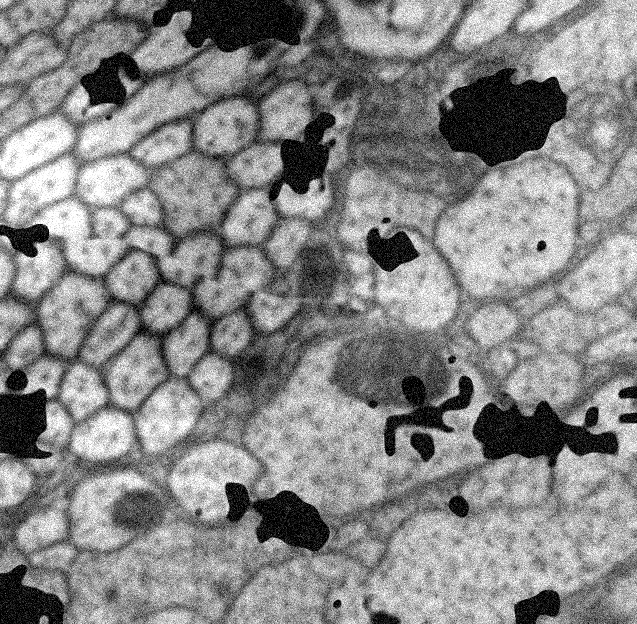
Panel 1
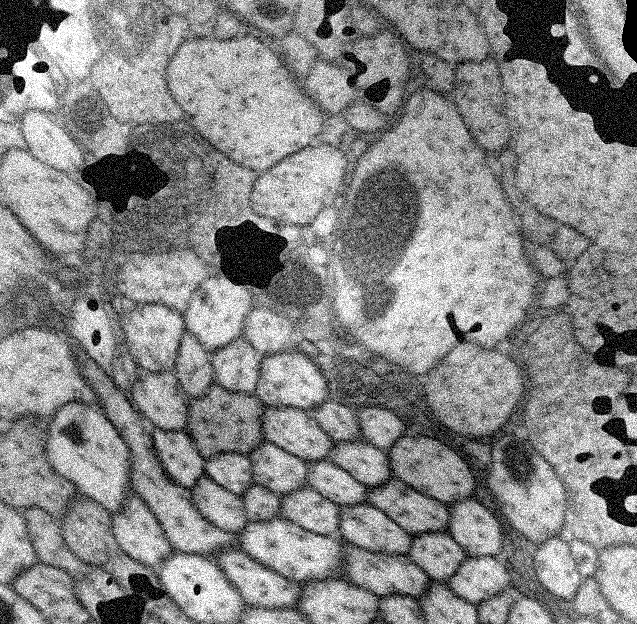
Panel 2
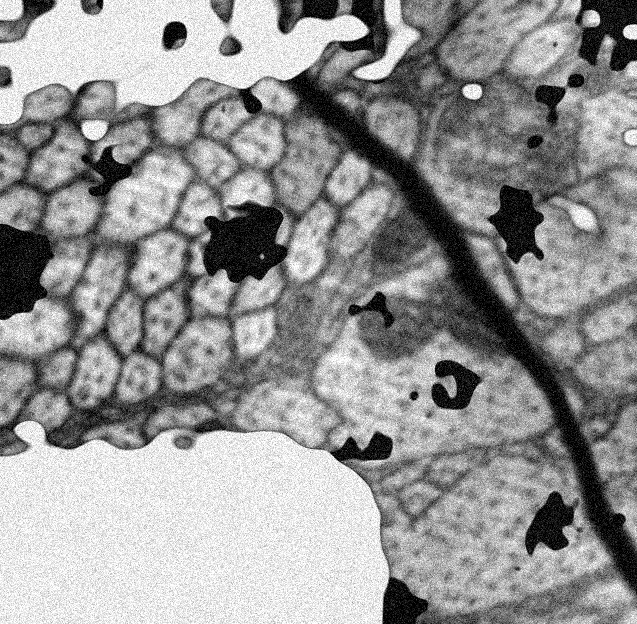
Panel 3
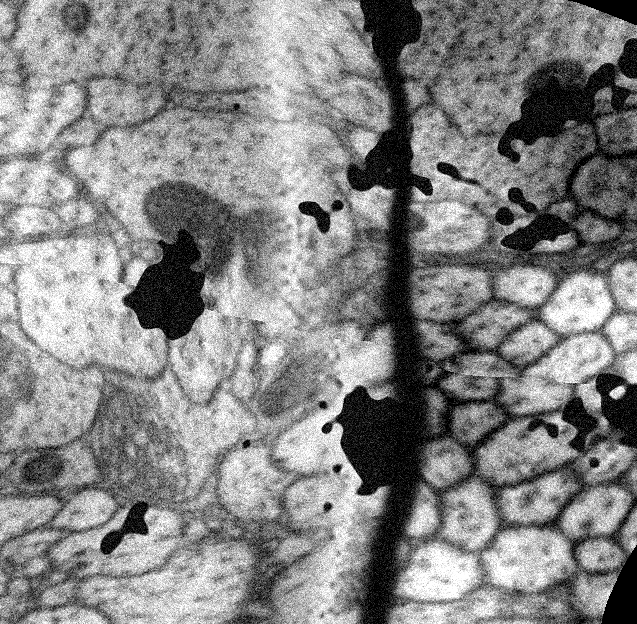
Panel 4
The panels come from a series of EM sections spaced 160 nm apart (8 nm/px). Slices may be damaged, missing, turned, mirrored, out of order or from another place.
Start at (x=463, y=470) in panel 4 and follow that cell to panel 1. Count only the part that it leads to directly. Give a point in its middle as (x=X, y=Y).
(x=110, y=225)

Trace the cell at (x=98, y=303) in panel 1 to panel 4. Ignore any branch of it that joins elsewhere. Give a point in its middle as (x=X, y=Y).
(x=575, y=359)

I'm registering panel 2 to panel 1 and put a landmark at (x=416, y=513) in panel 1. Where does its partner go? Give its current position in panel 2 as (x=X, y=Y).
(x=527, y=206)

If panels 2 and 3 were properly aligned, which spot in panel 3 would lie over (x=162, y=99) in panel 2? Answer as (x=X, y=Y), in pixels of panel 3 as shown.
(x=604, y=150)

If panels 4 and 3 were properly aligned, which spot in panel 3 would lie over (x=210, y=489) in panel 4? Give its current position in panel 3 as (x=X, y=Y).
(x=405, y=139)

